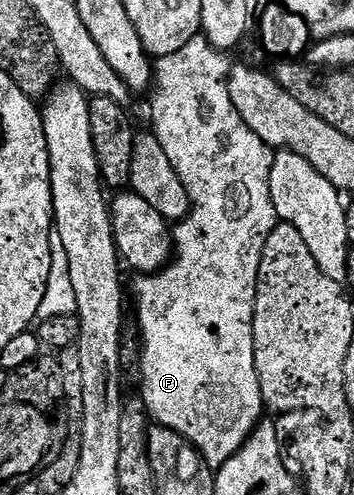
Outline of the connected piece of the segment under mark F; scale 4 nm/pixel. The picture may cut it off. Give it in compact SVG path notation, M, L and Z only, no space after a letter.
M199 36L190 43L186 43L182 51L174 51L174 55L166 55L155 62L154 90L156 89L156 94L152 97L150 129L155 133L158 143L162 143L162 151L166 151L166 159L170 159L178 179L182 179L188 198L192 201L192 208L188 216L175 222L172 233L174 252L168 264L159 272L136 277L136 317L140 320L140 341L144 344L144 354L140 357L140 369L144 372L144 393L142 392L144 408L148 410L155 424L157 421L158 424L173 429L173 434L187 439L189 446L198 453L200 449L199 456L213 471L225 465L244 446L249 435L255 431L258 422L263 418L260 416L265 416L266 413L254 359L254 311L256 310L258 267L262 263L262 251L266 247L266 239L270 239L270 235L276 230L278 224L274 199L270 195L270 167L274 153L265 141L258 139L258 135L250 131L250 127L246 127L242 115L238 115L228 90L230 61L224 57L227 56L221 50L212 46L203 36Z

